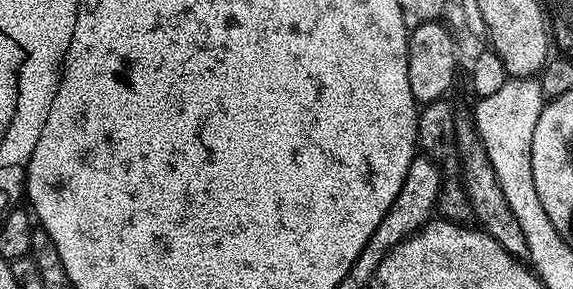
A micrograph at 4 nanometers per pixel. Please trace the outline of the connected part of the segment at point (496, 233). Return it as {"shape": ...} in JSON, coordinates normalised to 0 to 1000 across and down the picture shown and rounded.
{"shape":[[[824,443],[805,446],[799,464],[799,505],[805,522],[810,516],[810,602],[806,599],[810,668],[817,675],[824,709],[824,747],[836,792],[862,830],[869,830],[869,844],[876,844],[876,858],[890,872],[890,886],[897,886],[906,907],[925,910],[925,858],[918,858],[918,817],[911,803],[911,785],[904,779],[897,734],[890,734],[890,706],[883,706],[876,637],[869,637],[869,609],[862,609],[862,567],[855,567],[836,464]]]}

